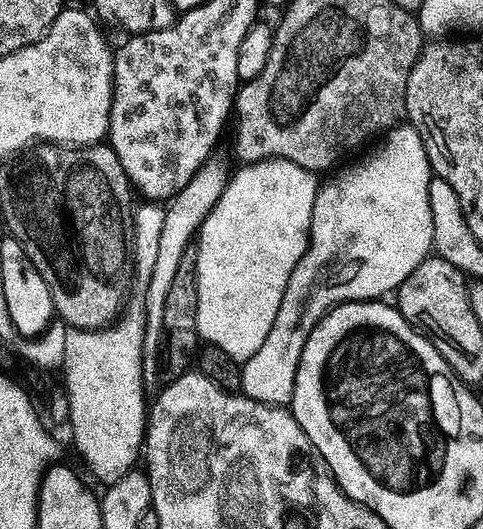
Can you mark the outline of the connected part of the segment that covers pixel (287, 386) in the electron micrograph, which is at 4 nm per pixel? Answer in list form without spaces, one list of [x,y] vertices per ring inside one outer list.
[[[402,124],[391,130],[381,141],[380,145],[382,146],[375,152],[374,156],[370,156],[350,167],[319,189],[316,204],[313,206],[313,218],[310,225],[310,248],[306,250],[306,254],[301,258],[300,264],[296,266],[296,271],[292,272],[292,277],[285,289],[284,298],[281,300],[280,312],[277,313],[276,321],[263,347],[260,348],[259,352],[256,352],[256,356],[243,363],[242,386],[240,390],[245,397],[256,400],[265,406],[291,407],[294,403],[299,362],[303,358],[304,348],[307,346],[312,332],[318,327],[319,323],[336,307],[343,306],[345,303],[379,301],[388,297],[386,296],[388,294],[393,295],[404,284],[404,281],[408,280],[408,276],[412,276],[416,268],[425,262],[427,258],[431,257],[435,240],[435,225],[432,223],[431,206],[431,184],[434,179],[434,173],[430,166],[423,141],[413,126]]]

